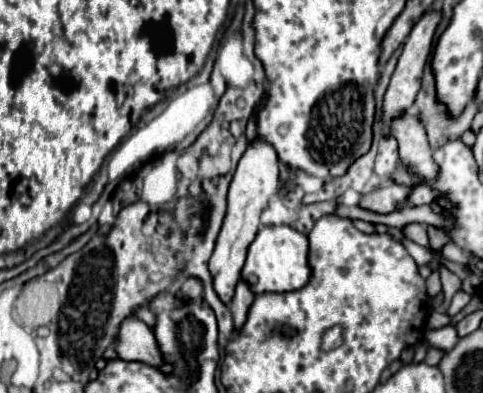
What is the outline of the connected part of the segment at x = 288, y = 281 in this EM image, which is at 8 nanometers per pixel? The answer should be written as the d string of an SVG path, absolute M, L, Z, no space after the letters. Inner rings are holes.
M268 225L262 227L256 233L256 239L248 247L248 257L242 267L242 279L250 285L252 293L284 293L284 291L296 291L302 289L312 275L310 263L308 263L308 251L310 243L308 237L294 227L288 225Z

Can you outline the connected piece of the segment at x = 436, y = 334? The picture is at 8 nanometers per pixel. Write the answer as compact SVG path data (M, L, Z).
M442 327L442 329L434 329L434 331L426 331L426 341L432 347L438 347L442 351L450 351L456 343L458 343L458 333L454 327Z

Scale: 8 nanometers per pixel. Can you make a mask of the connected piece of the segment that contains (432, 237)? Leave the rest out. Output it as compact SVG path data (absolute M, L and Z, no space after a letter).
M429 226L428 228L429 246L437 253L442 247L450 242L447 232L440 228Z

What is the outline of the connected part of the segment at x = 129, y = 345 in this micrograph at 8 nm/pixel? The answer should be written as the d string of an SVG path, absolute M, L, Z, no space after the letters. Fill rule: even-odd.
M128 317L122 323L116 351L118 351L118 357L122 357L124 361L138 361L138 363L156 367L164 375L172 375L174 371L172 363L164 361L164 355L158 347L154 331L140 319Z

